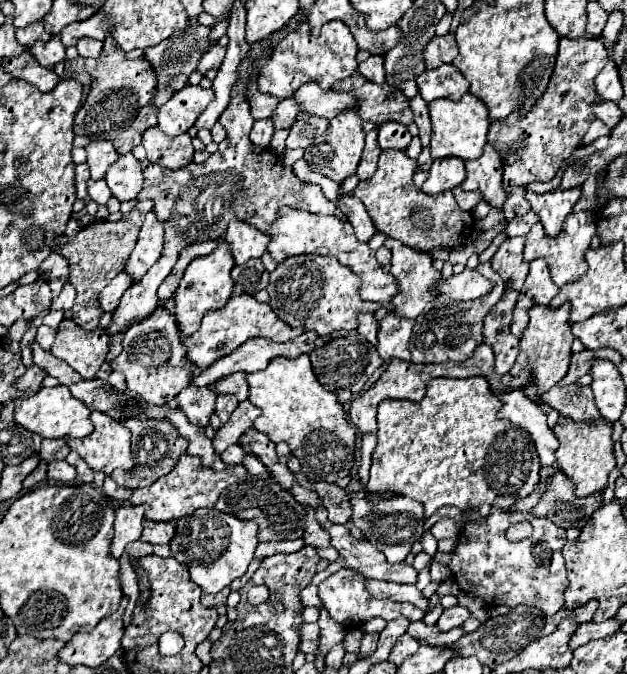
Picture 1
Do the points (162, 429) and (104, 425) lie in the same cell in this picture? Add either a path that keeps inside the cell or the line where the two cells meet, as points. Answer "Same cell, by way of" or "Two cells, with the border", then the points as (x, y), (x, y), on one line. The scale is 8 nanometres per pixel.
Two cells, with the border (124, 420), (125, 426), (131, 431), (132, 434), (131, 452), (134, 462), (134, 468), (131, 471), (126, 471)

